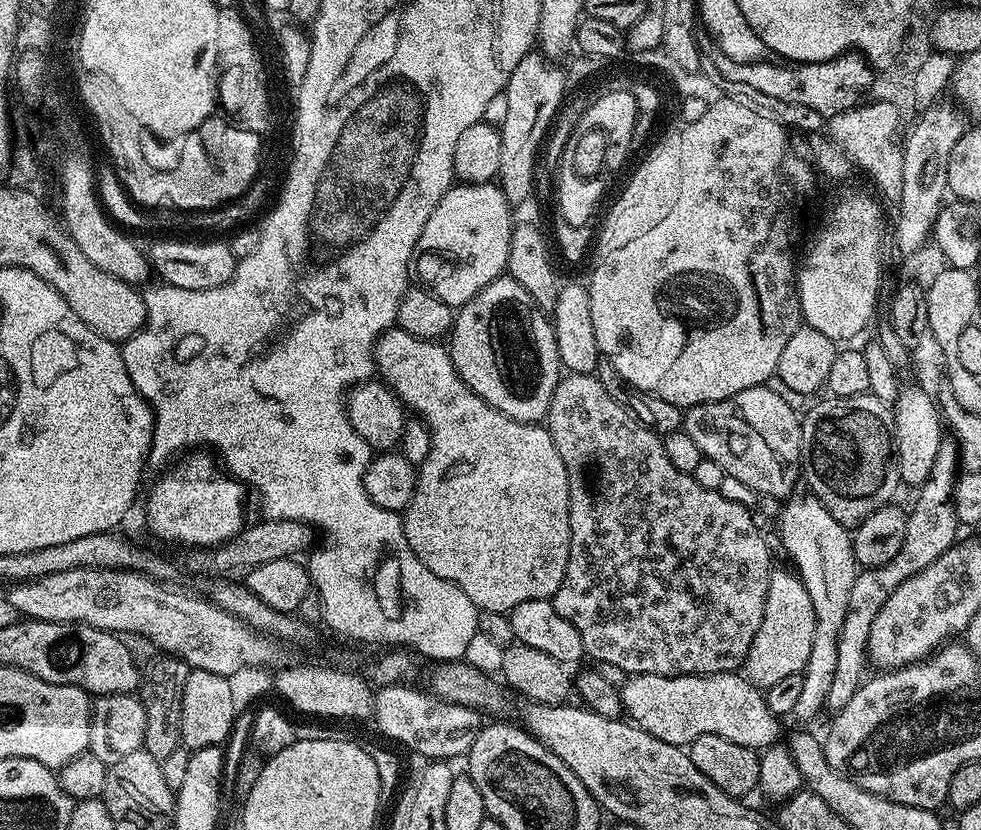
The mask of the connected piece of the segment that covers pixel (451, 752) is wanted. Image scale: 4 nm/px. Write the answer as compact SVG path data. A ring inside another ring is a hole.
M383 685L375 693L373 719L388 738L424 756L426 760L451 760L467 755L482 727L481 713L458 703L448 703L413 685Z

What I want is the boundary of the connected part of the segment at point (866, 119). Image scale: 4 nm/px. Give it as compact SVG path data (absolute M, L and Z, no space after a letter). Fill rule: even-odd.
M888 100L861 103L847 112L829 117L826 130L829 138L844 149L851 161L876 180L879 190L877 193L885 201L888 199L894 204L900 200L903 182L904 125L902 126L902 114L894 103Z

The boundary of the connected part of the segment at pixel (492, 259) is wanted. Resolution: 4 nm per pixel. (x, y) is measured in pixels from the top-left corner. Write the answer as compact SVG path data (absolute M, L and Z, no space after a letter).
M499 183L461 184L448 189L448 193L434 206L416 248L412 251L411 267L421 285L458 310L474 294L481 292L490 282L505 275L512 241L513 205L504 197Z

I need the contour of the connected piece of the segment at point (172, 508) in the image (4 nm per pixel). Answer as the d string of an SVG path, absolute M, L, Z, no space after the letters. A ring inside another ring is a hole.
M204 450L189 451L183 457L185 460L173 463L153 488L148 498L148 528L158 539L168 544L185 544L184 548L188 550L215 549L245 530L245 485L229 476L207 454Z

